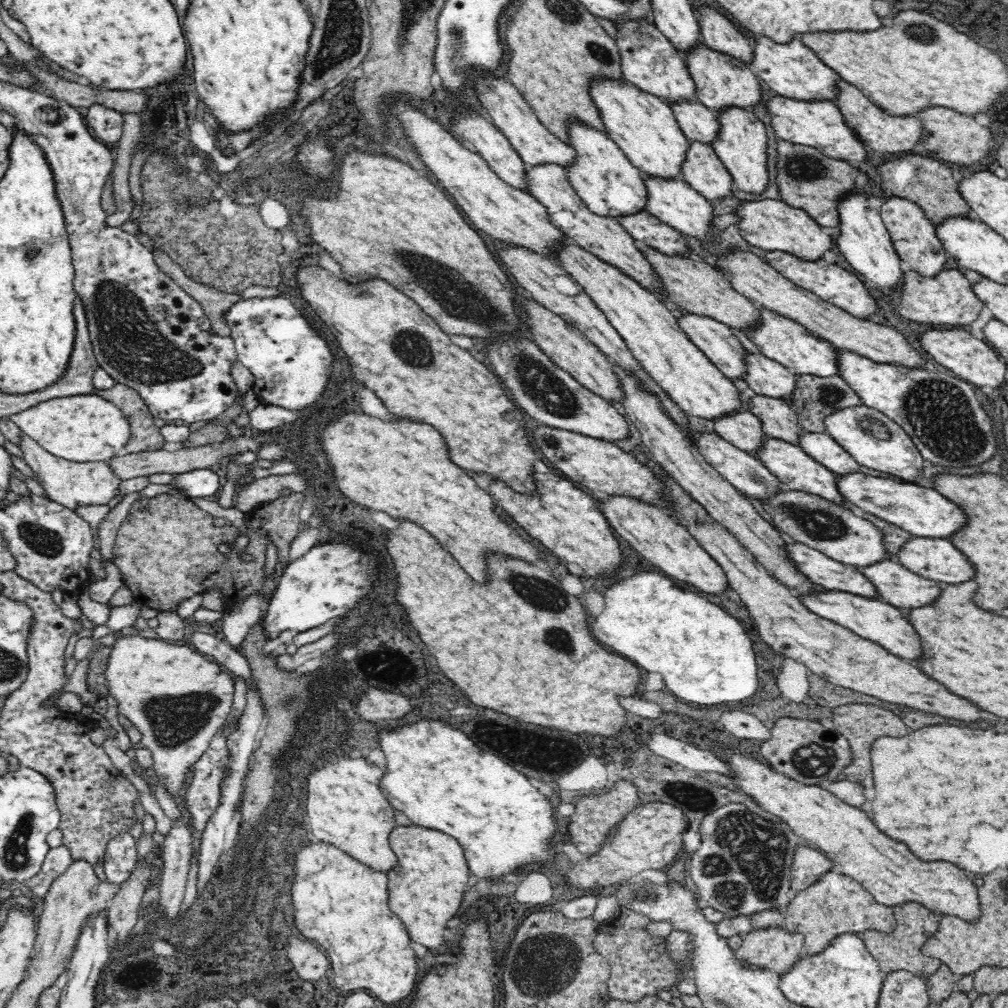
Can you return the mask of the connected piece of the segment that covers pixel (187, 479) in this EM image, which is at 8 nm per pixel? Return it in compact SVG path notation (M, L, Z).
M194 469L186 474L174 475L168 486L177 486L183 492L184 499L206 498L218 492L219 476L208 469Z

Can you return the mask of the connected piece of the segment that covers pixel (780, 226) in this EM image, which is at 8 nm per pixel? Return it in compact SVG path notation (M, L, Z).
M780 200L742 202L735 213L740 217L736 226L743 240L764 251L784 251L801 260L816 262L822 260L820 256L834 244L831 231L818 225L804 210L793 208Z

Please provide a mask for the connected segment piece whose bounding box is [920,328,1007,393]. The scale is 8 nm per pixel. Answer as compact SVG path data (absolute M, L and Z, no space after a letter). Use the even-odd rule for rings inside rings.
M953 328L944 330L929 330L920 334L920 348L930 354L938 364L960 376L963 381L975 384L991 393L996 393L1006 382L1004 372L1007 364L992 346L986 341L974 338L966 328Z

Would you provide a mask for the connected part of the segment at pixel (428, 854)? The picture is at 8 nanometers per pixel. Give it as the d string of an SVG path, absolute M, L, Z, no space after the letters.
M396 826L390 833L389 843L398 862L388 874L390 908L404 922L412 942L428 948L444 946L446 922L458 912L462 894L468 884L470 870L460 844L440 832L422 826Z

